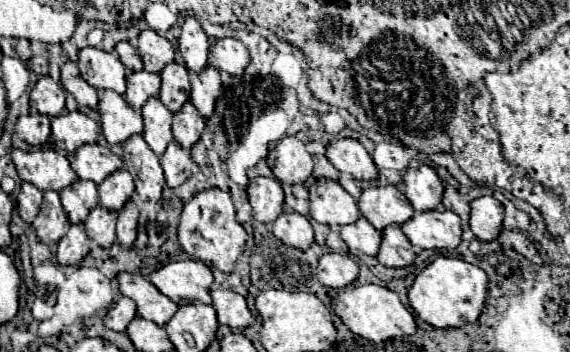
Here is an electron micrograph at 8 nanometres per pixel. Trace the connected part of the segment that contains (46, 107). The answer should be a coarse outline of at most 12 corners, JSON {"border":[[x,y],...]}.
{"border":[[50,75],[30,91],[30,107],[42,115],[60,115],[64,89]]}

